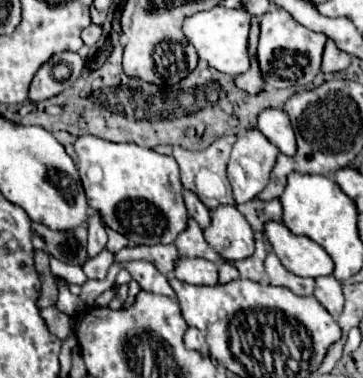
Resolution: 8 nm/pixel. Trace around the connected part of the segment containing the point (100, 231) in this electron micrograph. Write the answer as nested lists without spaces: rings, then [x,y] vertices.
[[[94,213],[94,217],[90,219],[88,225],[88,257],[98,255],[108,243],[108,235],[106,235],[106,225],[100,213]]]

